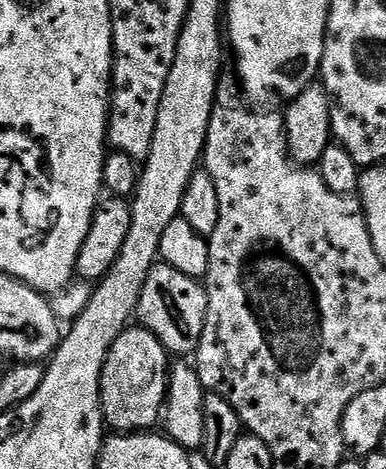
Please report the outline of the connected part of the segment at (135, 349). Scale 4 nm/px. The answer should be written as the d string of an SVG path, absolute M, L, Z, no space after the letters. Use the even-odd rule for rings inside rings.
M131 325L116 337L102 370L102 413L118 433L146 433L159 426L166 405L168 352L152 332Z

